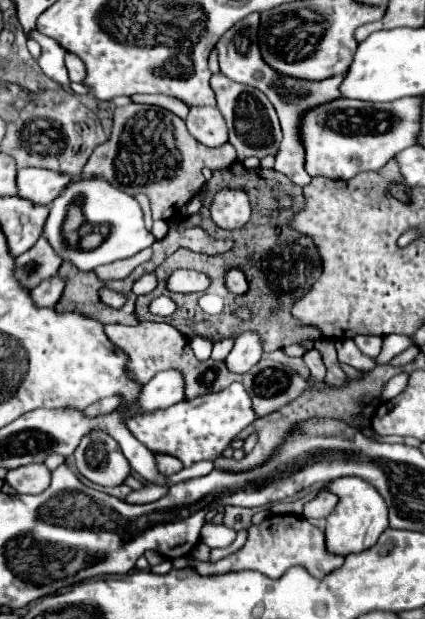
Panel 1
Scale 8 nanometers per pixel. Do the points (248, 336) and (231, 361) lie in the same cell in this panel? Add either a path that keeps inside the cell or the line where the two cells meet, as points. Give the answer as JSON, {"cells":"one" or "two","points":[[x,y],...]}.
{"cells":"one","points":[[239,349]]}

